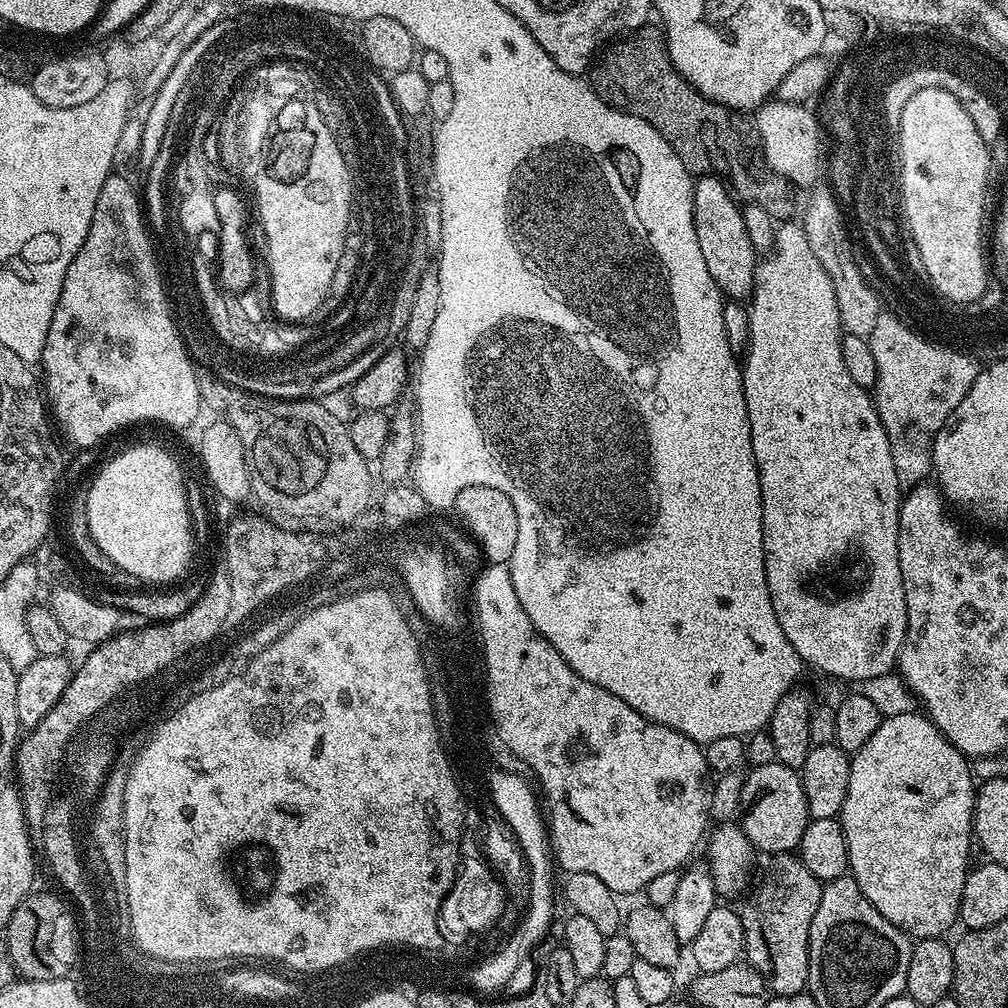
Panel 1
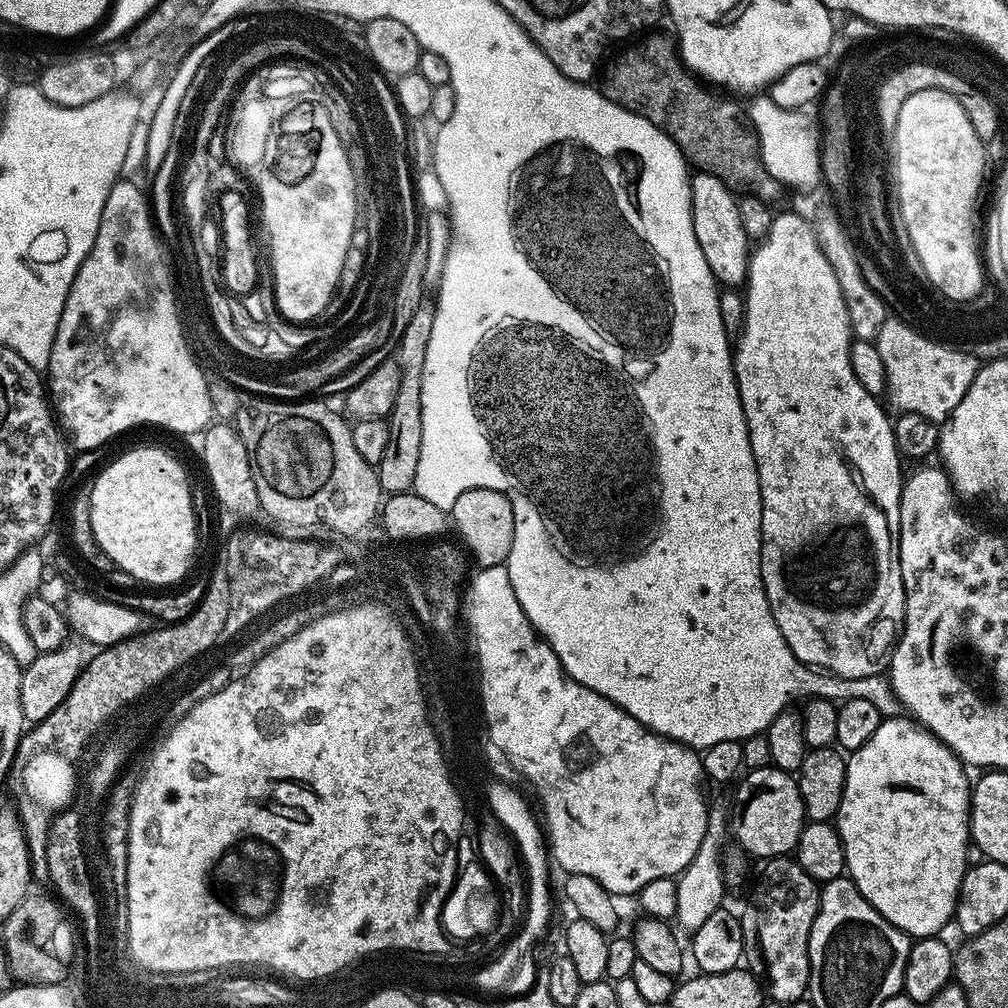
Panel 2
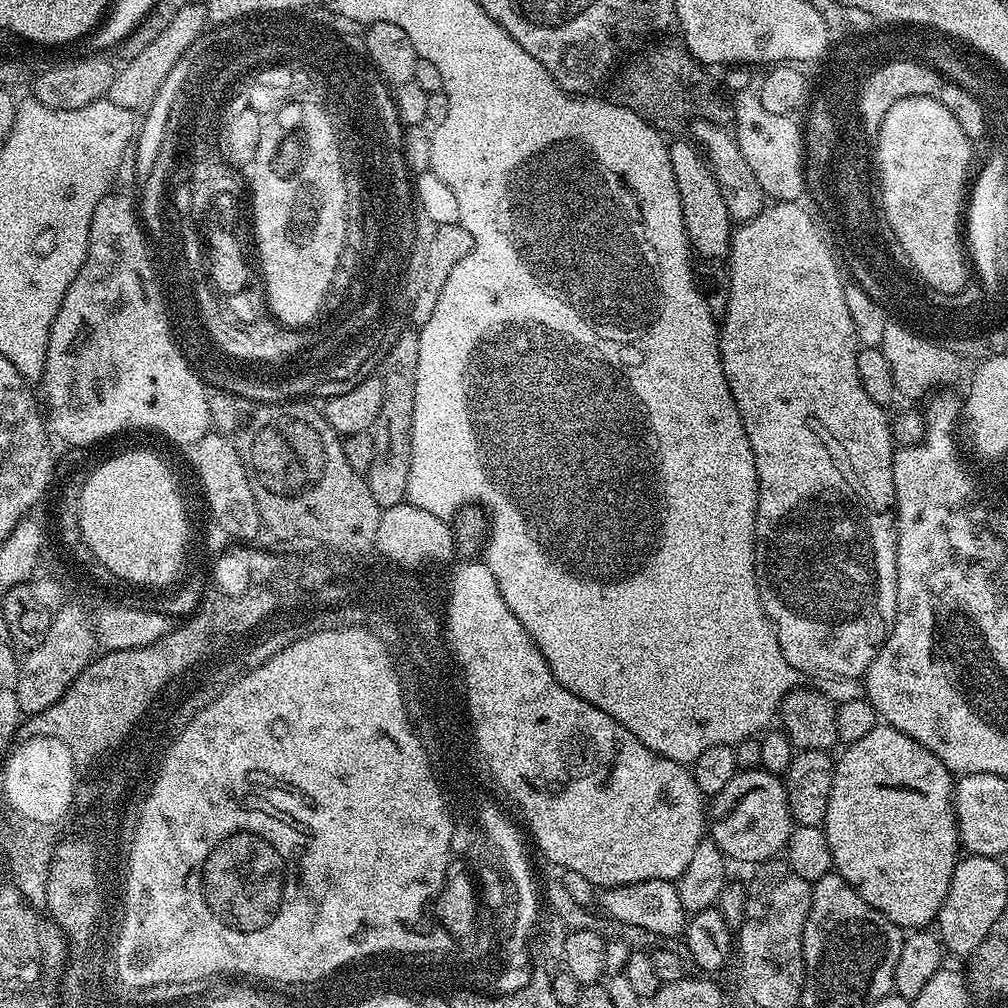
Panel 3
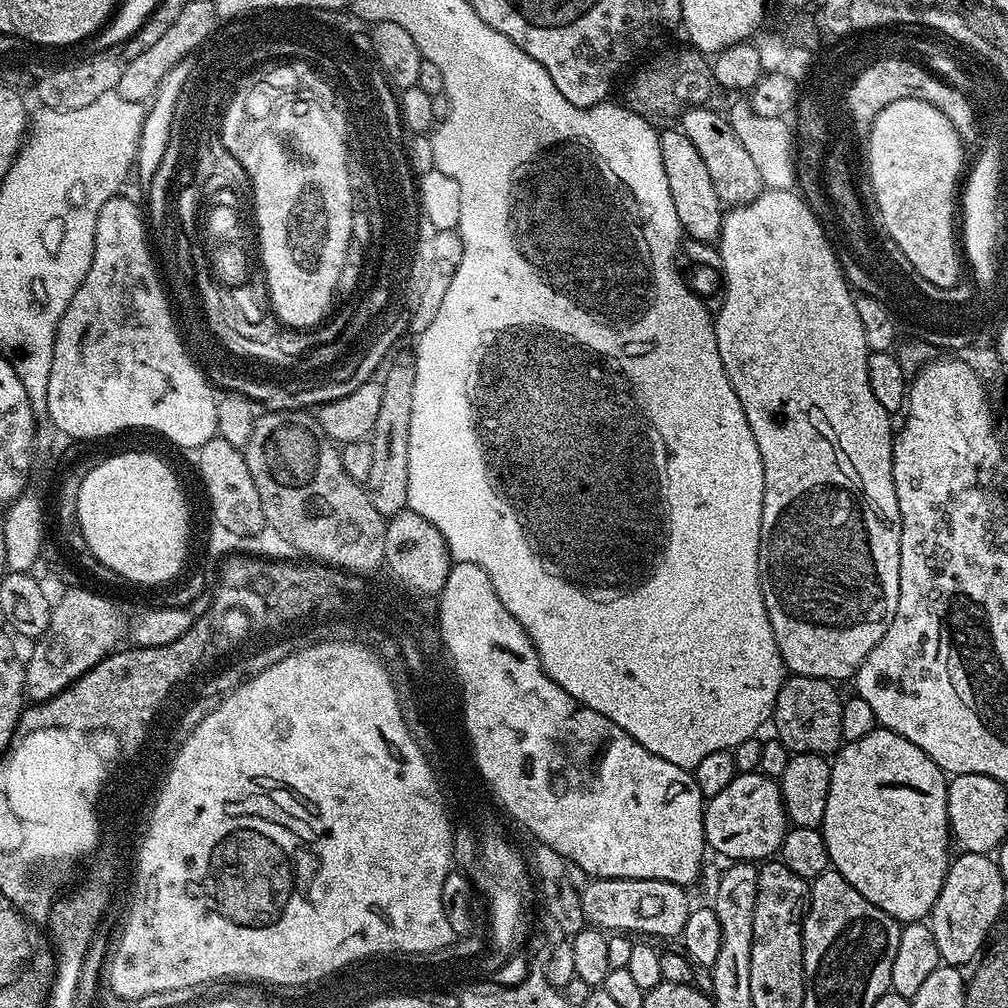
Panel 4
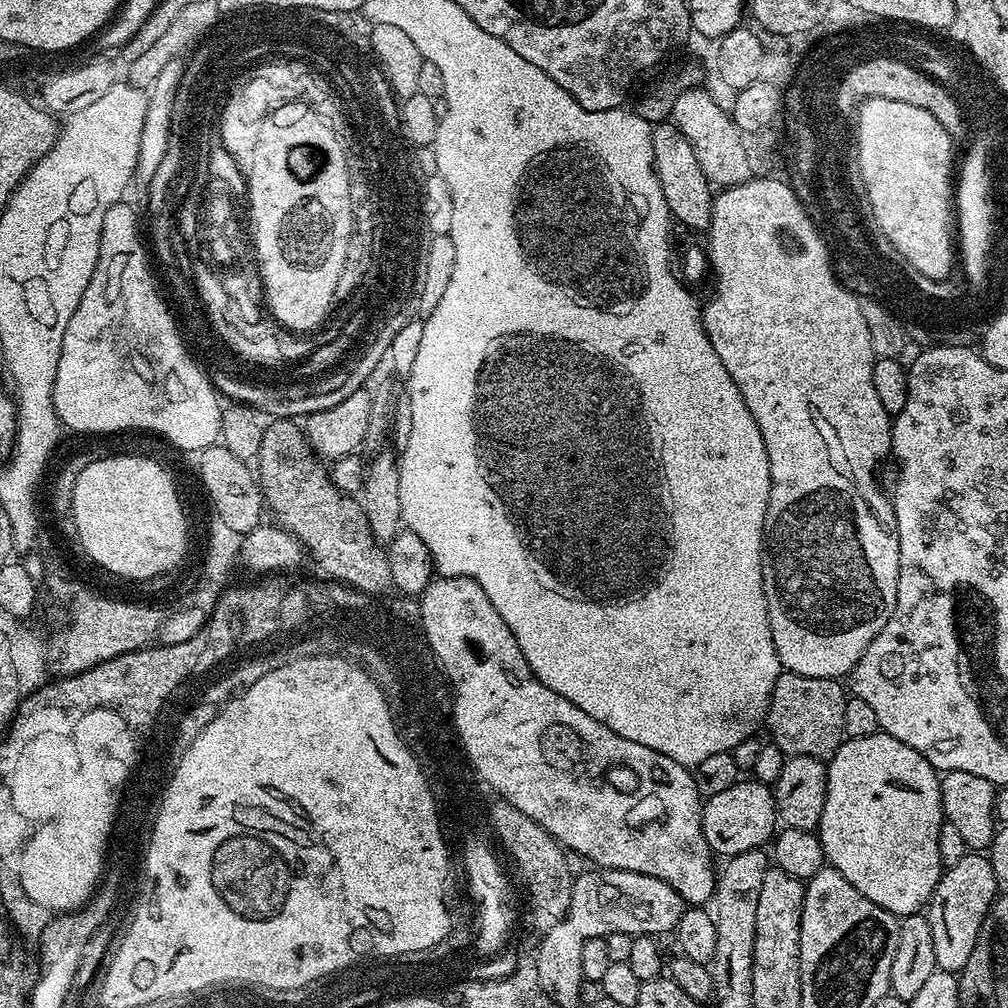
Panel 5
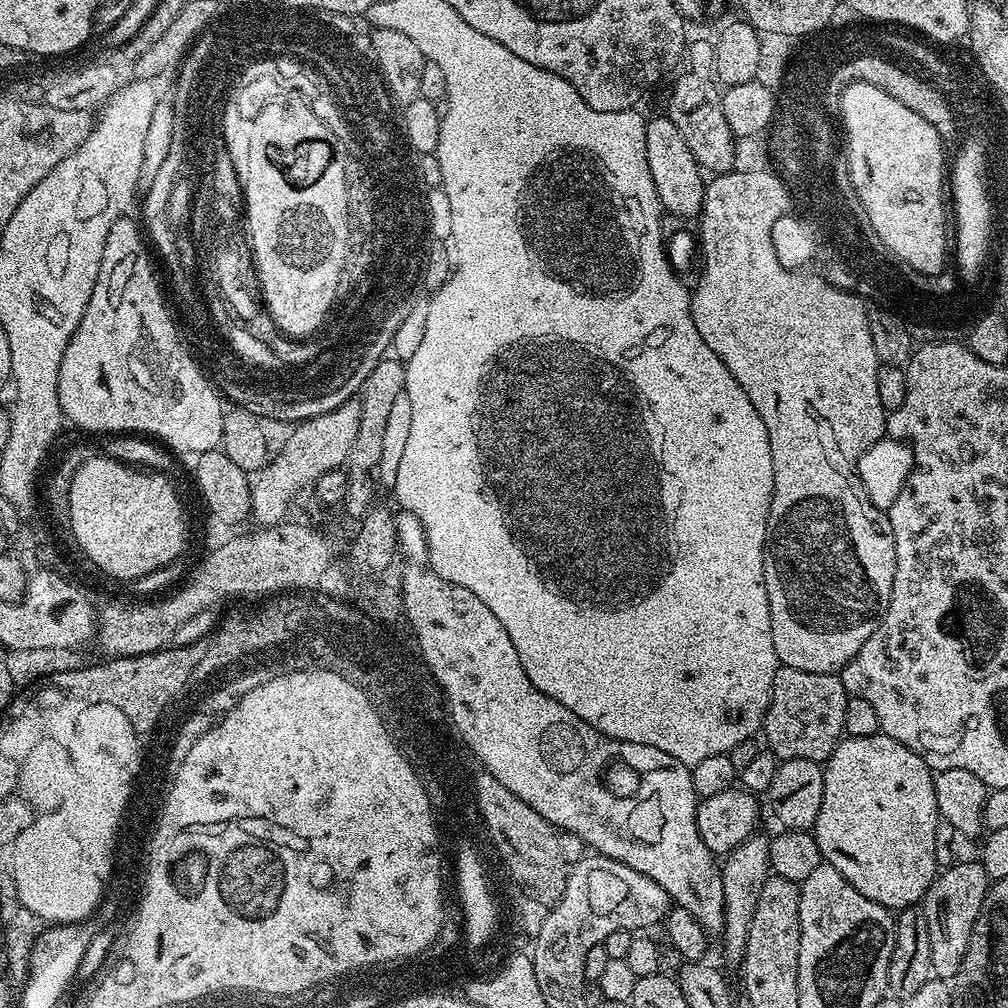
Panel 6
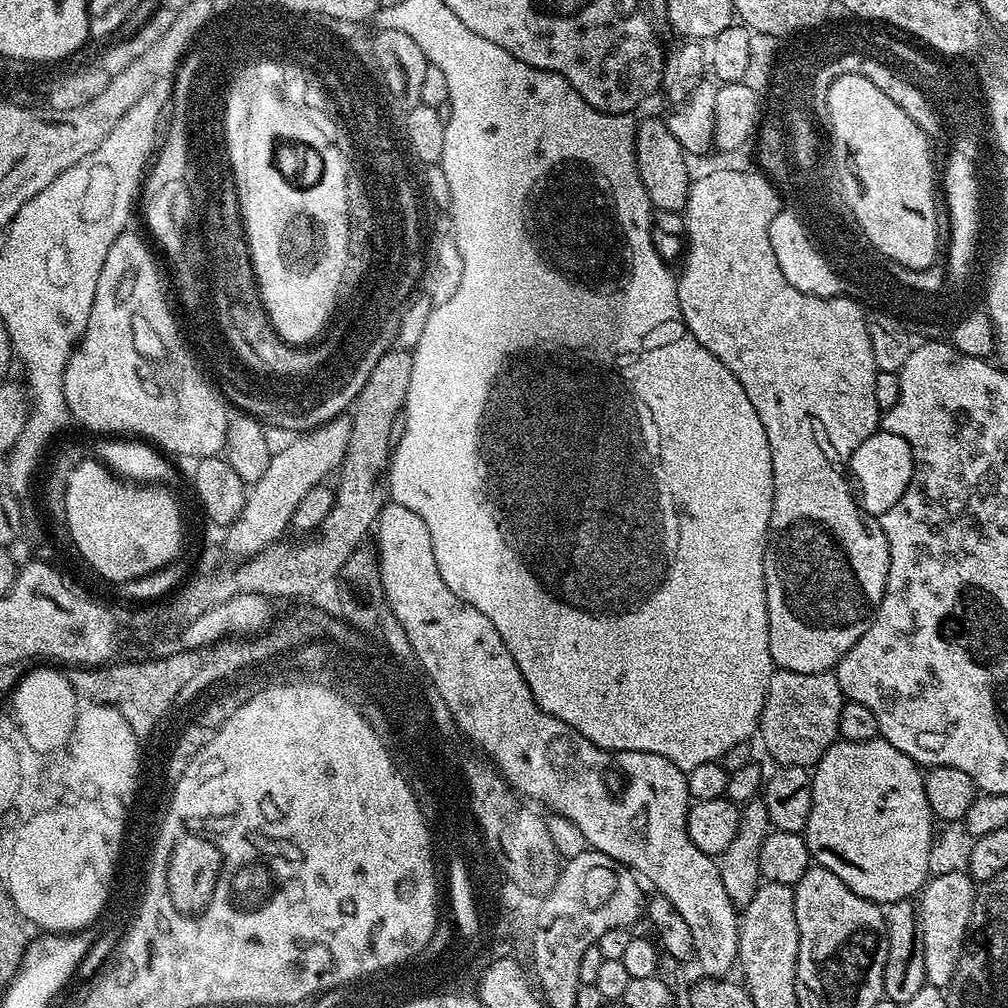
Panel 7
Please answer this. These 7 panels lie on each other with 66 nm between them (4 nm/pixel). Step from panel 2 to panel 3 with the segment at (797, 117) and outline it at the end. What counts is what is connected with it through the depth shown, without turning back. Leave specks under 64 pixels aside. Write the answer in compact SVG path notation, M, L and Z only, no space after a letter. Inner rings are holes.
M751 84L737 91L735 98L734 135L765 195L778 202L799 201L808 188L805 179L805 133L801 123L797 123L793 115L778 115L766 110L757 85Z

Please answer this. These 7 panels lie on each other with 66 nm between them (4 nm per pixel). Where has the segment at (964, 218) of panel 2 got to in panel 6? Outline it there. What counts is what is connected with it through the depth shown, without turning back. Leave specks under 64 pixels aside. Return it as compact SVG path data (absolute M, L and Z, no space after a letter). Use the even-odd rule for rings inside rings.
M854 81L851 86L843 89L840 104L840 120L842 127L848 131L848 140L850 142L850 178L855 178L856 188L859 196L864 196L864 204L866 206L866 214L872 219L872 227L881 238L886 247L891 250L898 259L906 266L913 267L914 270L920 271L922 275L938 276L945 271L944 259L950 256L950 232L944 229L944 200L946 204L946 184L939 177L945 166L945 150L940 141L941 131L938 128L930 126L930 122L926 122L926 118L922 118L918 114L914 114L914 110L910 110L907 106L902 106L902 102L898 102L890 98L890 94L886 94L886 90L878 90L874 86L870 86L866 82Z

